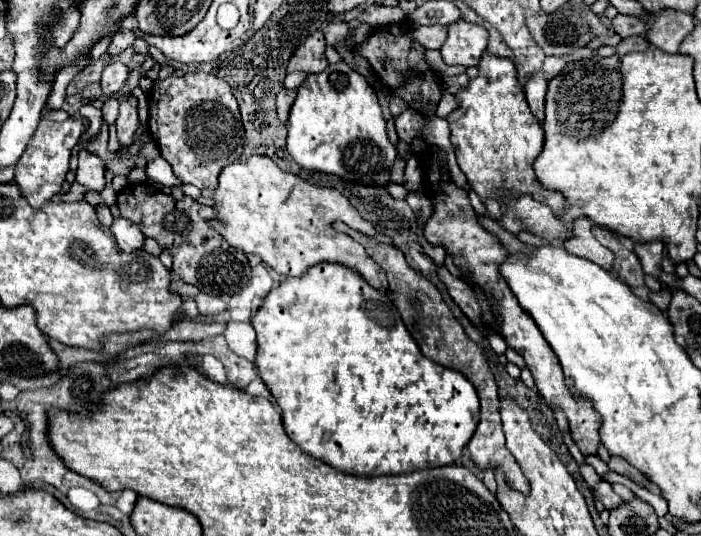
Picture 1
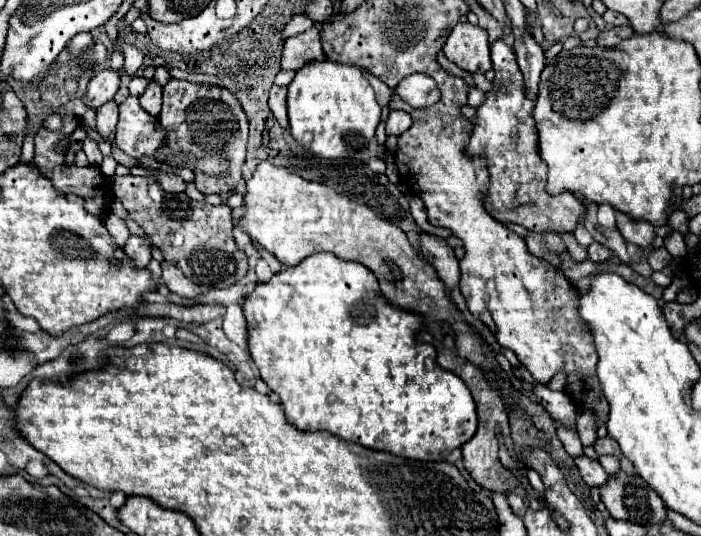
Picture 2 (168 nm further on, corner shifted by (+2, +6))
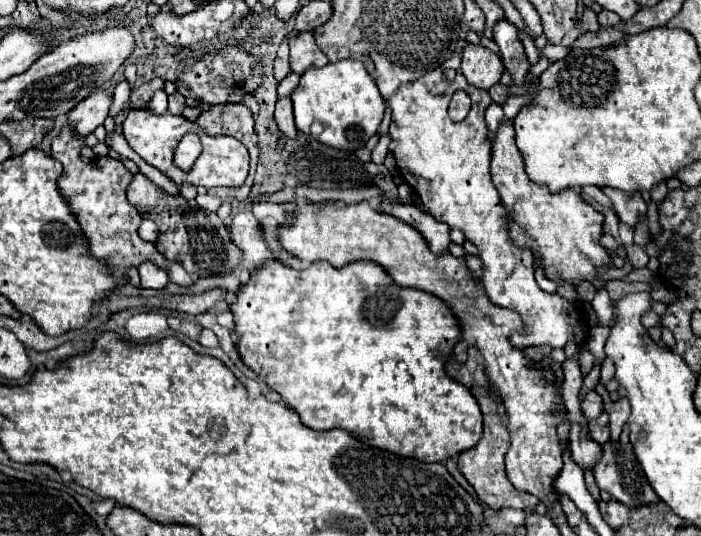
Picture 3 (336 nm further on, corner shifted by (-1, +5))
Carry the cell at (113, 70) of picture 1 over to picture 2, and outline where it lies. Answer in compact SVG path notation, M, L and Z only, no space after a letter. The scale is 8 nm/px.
M103 68L103 70L99 70L99 72L89 80L87 94L85 94L85 104L87 104L89 108L99 108L99 106L103 106L105 102L113 100L115 92L119 90L119 82L121 82L119 70L113 70L113 68Z

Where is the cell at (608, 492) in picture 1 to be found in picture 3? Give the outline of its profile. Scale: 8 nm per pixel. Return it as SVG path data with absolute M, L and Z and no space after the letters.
M584 417L580 423L572 423L570 429L570 453L574 463L578 463L582 469L592 469L594 463L598 461L600 445L592 441L588 433L588 419Z

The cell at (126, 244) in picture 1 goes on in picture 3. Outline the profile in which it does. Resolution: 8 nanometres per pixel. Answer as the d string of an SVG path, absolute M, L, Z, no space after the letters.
M150 261L142 263L138 267L138 271L140 271L140 279L142 279L142 287L144 289L164 289L168 285L166 271L162 271L160 267L156 267Z

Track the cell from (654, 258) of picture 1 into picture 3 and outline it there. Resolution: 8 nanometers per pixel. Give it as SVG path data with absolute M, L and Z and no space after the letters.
M604 187L602 191L610 197L620 221L628 223L630 227L634 227L638 223L638 219L642 215L646 215L646 203L640 197L640 193L624 193L624 191L614 191L610 187Z

